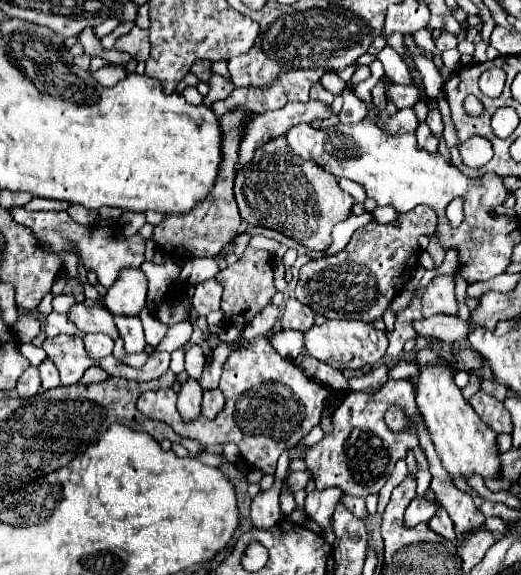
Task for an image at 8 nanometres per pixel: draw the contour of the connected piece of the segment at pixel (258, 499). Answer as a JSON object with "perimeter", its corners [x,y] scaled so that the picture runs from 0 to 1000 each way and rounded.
{"perimeter":[[[555,781],[547,783],[536,795],[528,819],[526,847],[518,854],[499,854],[484,868],[484,910],[491,920],[522,920],[526,913],[545,906],[545,892],[537,885],[534,861],[543,843],[543,833],[555,810]]]}

